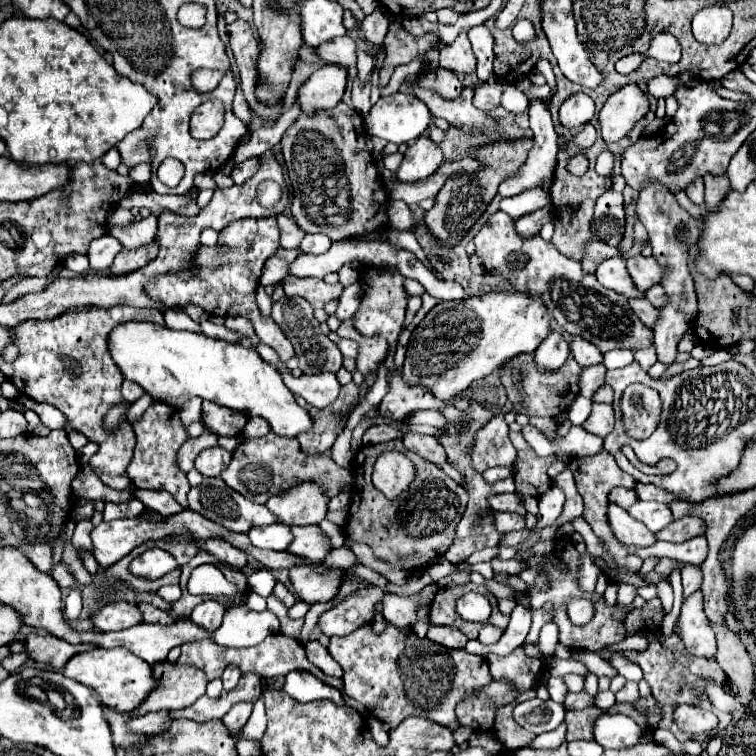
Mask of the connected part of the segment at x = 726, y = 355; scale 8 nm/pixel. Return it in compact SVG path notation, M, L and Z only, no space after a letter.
M717 349L713 353L713 355L703 359L701 361L701 365L712 367L712 366L716 366L722 362L728 361L732 358L733 358L733 356L725 349Z

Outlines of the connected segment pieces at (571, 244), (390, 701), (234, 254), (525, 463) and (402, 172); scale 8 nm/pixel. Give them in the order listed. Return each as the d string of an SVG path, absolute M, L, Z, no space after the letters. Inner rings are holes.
M633 129L625 139L617 141L617 143L605 143L603 139L597 139L587 151L585 155L589 157L589 171L583 175L583 177L573 177L569 175L569 171L565 169L565 153L559 151L559 159L557 159L557 169L555 169L555 177L553 177L553 185L551 185L551 205L555 209L555 219L551 221L553 227L555 227L555 233L553 233L553 245L563 251L567 257L575 259L575 261L581 261L583 255L585 255L585 243L589 243L593 239L591 231L589 231L589 223L591 223L591 213L593 213L593 207L595 207L595 199L605 193L607 189L611 189L613 185L613 177L601 177L595 173L595 159L597 155L603 151L603 149L609 149L613 155L615 155L615 169L613 169L613 175L619 175L621 169L619 169L619 163L621 163L621 155L625 153L625 149L629 145L633 145L637 141L637 137L641 135L641 129Z
M369 623L351 635L331 637L329 653L345 671L345 675L343 675L345 691L353 699L363 703L373 713L373 717L391 723L391 727L397 727L399 721L415 715L415 717L439 721L439 725L445 725L449 729L457 729L459 721L455 717L455 705L465 695L471 695L475 689L479 689L491 681L491 673L489 673L489 665L487 665L485 657L471 655L463 649L441 649L441 645L435 645L433 641L419 639L411 629L399 629L391 623L387 625L387 631L383 635L375 635L371 631L371 623Z
M275 217L269 219L239 219L233 221L227 229L219 233L219 239L227 239L227 243L219 243L215 247L201 247L195 261L199 267L199 275L161 275L157 283L147 285L147 293L153 299L165 303L165 307L183 307L195 303L203 307L209 315L219 317L235 317L243 315L253 321L257 337L273 347L281 361L289 361L295 355L291 341L283 335L283 331L275 325L271 317L261 317L259 307L255 303L255 289L259 285L261 269L265 261L279 247L279 225Z
M511 433L511 441L517 449L517 461L515 461L517 493L539 499L551 487L547 469L555 461L555 455L537 457L537 453L529 447L529 443L523 439L521 433Z
M419 137L405 151L405 159L397 171L399 181L421 181L433 175L443 163L443 153L429 137Z

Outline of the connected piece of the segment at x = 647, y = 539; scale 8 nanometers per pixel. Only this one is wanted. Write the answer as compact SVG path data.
M609 503L609 525L615 533L615 537L625 545L637 545L637 547L651 547L657 539L655 535L637 519L633 519L625 509L619 505Z

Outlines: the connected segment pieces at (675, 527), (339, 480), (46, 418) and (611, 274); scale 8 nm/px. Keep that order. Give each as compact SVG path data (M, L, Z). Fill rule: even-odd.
M687 515L679 521L673 521L667 529L657 533L659 541L671 541L671 543L683 543L687 539L693 539L697 535L705 533L705 523L699 517Z
M269 433L261 439L245 439L237 445L237 449L233 451L233 459L231 465L221 473L221 479L235 489L237 493L241 493L243 497L247 497L253 503L267 503L269 497L273 497L275 493L287 491L291 489L291 485L297 485L299 481L317 481L323 487L327 487L329 497L339 495L339 491L343 489L343 485L353 485L355 477L351 475L349 469L343 469L339 465L335 465L335 461L328 454L317 454L315 457L307 457L301 449L299 443L295 439L287 439L287 437L279 437L275 433Z
M19 395L19 401L25 405L25 409L35 411L49 429L63 429L65 417L63 417L63 413L59 413L59 409L55 409L55 407L51 407L51 405L47 405L47 403L31 401L31 399L27 399L25 395Z
M621 255L617 257L611 257L607 261L603 261L597 269L597 279L603 287L607 289L613 289L625 297L645 297L643 291L639 291L633 283L633 279L629 277L627 273L627 267L625 267L625 259Z

